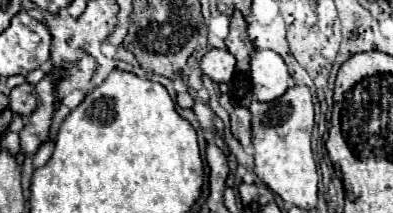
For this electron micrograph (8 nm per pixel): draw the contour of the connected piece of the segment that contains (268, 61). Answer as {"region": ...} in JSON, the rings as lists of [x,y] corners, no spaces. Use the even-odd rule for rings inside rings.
{"region":[[[257,50],[251,56],[251,84],[259,102],[271,102],[289,88],[289,72],[279,54],[273,50]]]}

